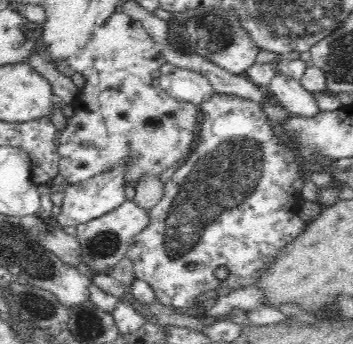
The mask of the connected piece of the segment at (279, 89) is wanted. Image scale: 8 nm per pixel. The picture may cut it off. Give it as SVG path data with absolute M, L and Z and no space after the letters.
M280 60L272 62L276 72L274 72L274 78L265 90L272 94L291 114L305 116L306 118L320 114L320 108L316 103L317 95L306 90L301 85L301 81L286 78L285 74L279 71L279 62Z

